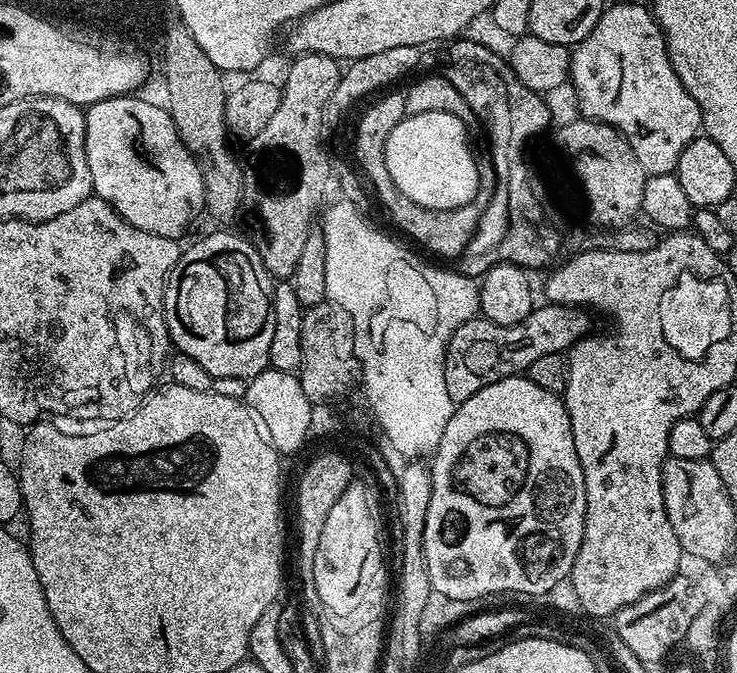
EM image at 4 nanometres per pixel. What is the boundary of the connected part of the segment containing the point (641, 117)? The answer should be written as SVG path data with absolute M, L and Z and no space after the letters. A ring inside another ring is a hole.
M612 4L605 7L598 26L586 34L581 44L571 49L570 88L576 91L579 115L586 120L600 120L614 126L626 138L634 158L648 176L675 173L676 163L688 143L701 135L702 125L698 102L682 86L668 57L664 32L647 7L640 4Z

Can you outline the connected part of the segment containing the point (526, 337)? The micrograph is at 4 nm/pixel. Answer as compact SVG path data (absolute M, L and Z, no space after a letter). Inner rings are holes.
M544 302L541 308L540 305L533 307L525 320L510 326L495 324L483 318L473 318L458 326L450 338L444 359L446 390L453 405L478 394L478 390L490 382L527 373L530 362L546 354L567 353L573 344L589 335L588 316L587 311L575 306Z

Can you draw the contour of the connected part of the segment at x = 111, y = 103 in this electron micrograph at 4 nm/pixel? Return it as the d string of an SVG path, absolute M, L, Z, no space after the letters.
M125 94L123 96L111 96L97 104L87 105L84 113L84 149L86 150L86 158L90 166L90 178L92 179L92 190L101 200L105 200L114 211L126 222L130 222L130 226L134 226L138 230L146 230L150 234L158 234L162 238L170 238L179 241L180 235L191 226L196 220L196 215L201 211L205 211L204 203L204 179L200 173L198 162L190 154L190 150L182 142L182 138L178 134L178 130L172 121L172 115L168 113L167 107L159 108L156 105L150 105L149 102L142 101L139 95Z

